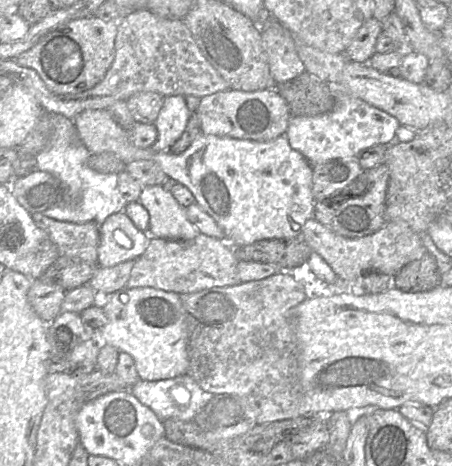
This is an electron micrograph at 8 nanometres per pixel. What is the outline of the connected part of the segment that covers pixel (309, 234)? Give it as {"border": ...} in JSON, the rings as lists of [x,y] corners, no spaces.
{"border":[[[312,217],[305,223],[302,237],[313,251],[324,258],[339,278],[347,281],[361,278],[367,272],[379,272],[394,277],[405,264],[423,253],[419,233],[402,221],[388,221],[381,229],[370,235],[348,238],[332,231]]]}

